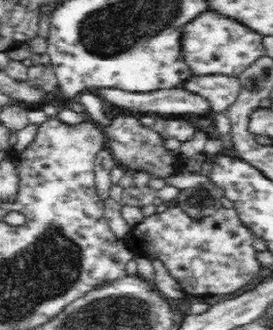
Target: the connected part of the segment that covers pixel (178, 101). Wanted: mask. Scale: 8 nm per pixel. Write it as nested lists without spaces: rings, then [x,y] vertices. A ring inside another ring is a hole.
[[[166,89],[148,93],[130,93],[122,90],[92,91],[101,99],[121,110],[162,113],[162,115],[206,115],[212,113],[212,103],[201,95],[186,89]]]

